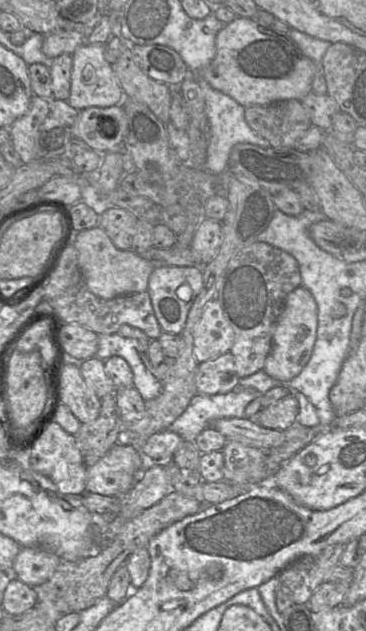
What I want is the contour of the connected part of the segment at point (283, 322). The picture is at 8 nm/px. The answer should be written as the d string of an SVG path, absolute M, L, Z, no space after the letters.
M300 285L290 292L284 302L272 338L272 347L263 371L282 383L296 377L308 363L316 341L318 309L313 295Z

